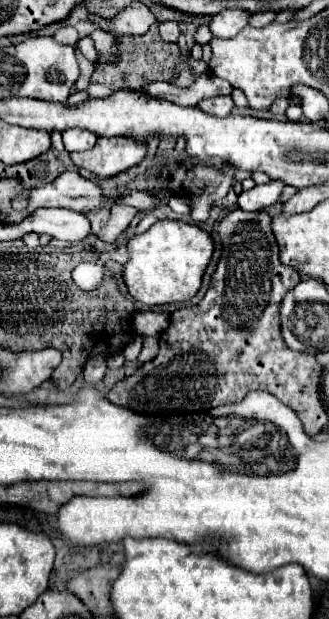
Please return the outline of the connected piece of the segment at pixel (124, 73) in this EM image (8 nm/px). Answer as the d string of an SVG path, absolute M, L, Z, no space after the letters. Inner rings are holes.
M152 28L150 32L146 32L144 36L136 36L136 38L120 38L120 44L126 46L126 50L122 50L122 60L114 66L110 66L108 72L102 72L102 68L96 68L96 72L92 74L90 82L98 82L98 84L106 84L106 86L116 86L116 88L134 88L134 86L144 86L156 80L162 82L170 82L172 80L172 72L178 64L178 56L180 50L176 44L162 44L162 38L158 34L158 28Z

